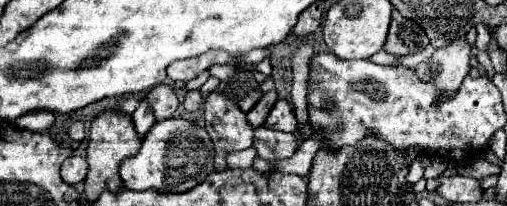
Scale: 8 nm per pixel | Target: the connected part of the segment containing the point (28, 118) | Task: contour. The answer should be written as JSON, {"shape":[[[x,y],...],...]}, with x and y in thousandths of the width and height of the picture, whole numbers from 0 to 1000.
{"shape":[[[65,534],[65,544],[34,573],[37,621],[65,631],[65,641],[85,641],[85,631],[101,621],[105,592],[108,592],[108,553],[93,544],[93,534]]]}

